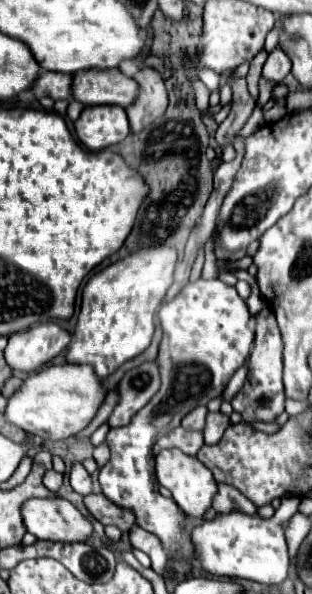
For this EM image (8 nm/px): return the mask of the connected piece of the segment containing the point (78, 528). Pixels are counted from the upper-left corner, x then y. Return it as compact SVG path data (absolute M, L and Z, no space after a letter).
M28 499L20 509L26 531L38 539L50 541L86 541L92 537L92 525L66 499Z

